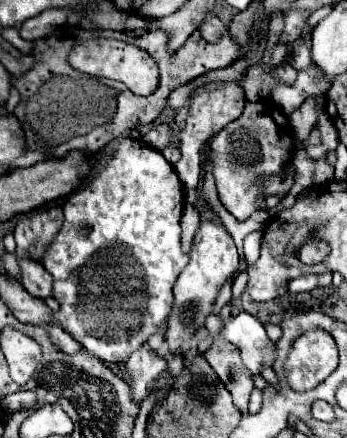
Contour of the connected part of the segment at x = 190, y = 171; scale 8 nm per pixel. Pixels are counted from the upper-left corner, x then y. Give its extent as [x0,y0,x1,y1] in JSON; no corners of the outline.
[176,81,244,189]

